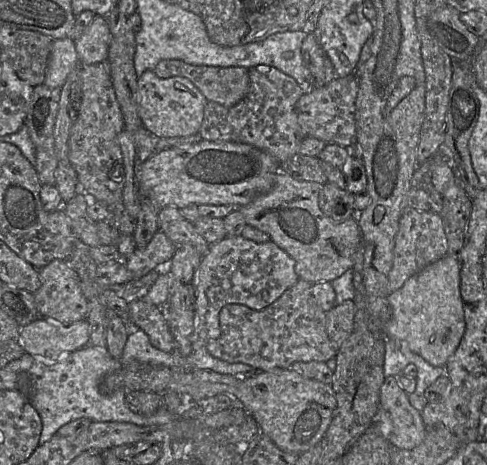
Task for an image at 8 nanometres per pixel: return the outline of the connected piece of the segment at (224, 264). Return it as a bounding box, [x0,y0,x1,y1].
[195,236,298,342]

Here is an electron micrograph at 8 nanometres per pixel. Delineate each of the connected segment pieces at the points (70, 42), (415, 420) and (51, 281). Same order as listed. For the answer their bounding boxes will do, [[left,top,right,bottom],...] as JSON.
[[44,38,80,88],[376,376,426,449],[33,259,87,324]]

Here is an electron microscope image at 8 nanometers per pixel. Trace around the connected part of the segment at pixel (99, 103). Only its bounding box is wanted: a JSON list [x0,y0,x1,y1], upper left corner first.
[68,62,135,236]

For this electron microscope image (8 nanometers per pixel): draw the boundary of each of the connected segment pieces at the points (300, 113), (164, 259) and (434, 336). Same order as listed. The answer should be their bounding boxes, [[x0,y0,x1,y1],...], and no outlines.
[[296,73,358,148],[124,230,176,280],[384,255,465,367]]

